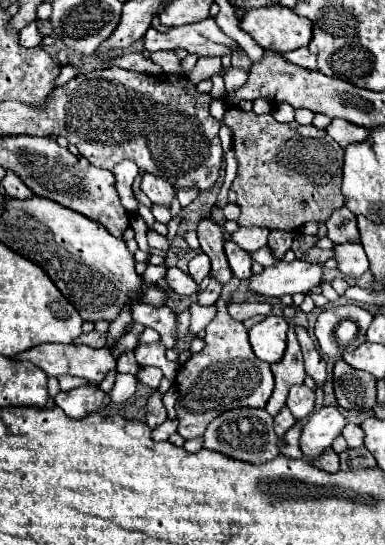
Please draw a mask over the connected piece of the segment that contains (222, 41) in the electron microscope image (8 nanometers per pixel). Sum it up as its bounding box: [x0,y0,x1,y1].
[145,18,241,58]

